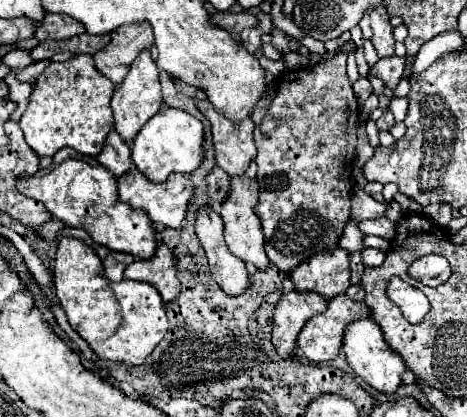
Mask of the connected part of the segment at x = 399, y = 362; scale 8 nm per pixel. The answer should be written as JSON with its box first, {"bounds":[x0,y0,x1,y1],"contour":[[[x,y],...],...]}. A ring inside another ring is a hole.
{"bounds":[344,319,406,393],"contour":[[[356,319],[346,327],[344,333],[344,355],[348,365],[354,369],[356,375],[360,375],[366,383],[370,383],[374,389],[382,393],[394,393],[398,385],[402,383],[402,373],[406,369],[404,359],[390,349],[390,345],[384,341],[382,329],[374,323],[374,319]]]}

